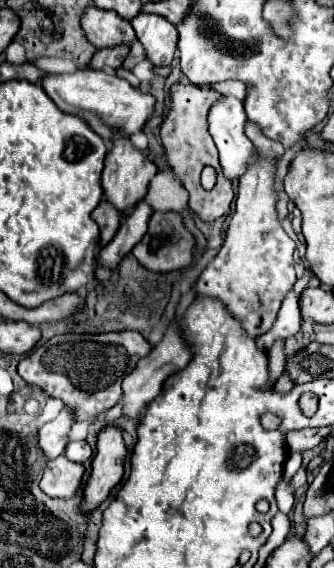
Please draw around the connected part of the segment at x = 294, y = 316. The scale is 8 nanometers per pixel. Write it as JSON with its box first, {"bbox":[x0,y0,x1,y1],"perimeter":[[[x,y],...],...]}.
{"bbox":[256,269,312,353],"perimeter":[[[306,269],[302,277],[296,281],[296,287],[294,291],[290,293],[290,297],[286,297],[282,301],[282,309],[278,313],[278,319],[274,323],[274,327],[266,333],[266,335],[260,335],[256,339],[256,347],[264,353],[268,353],[268,349],[274,345],[276,339],[286,339],[286,337],[292,337],[298,333],[300,329],[300,321],[302,321],[302,315],[300,315],[300,307],[298,307],[298,297],[300,293],[308,287],[308,282],[312,277],[312,273],[309,269]]]}

